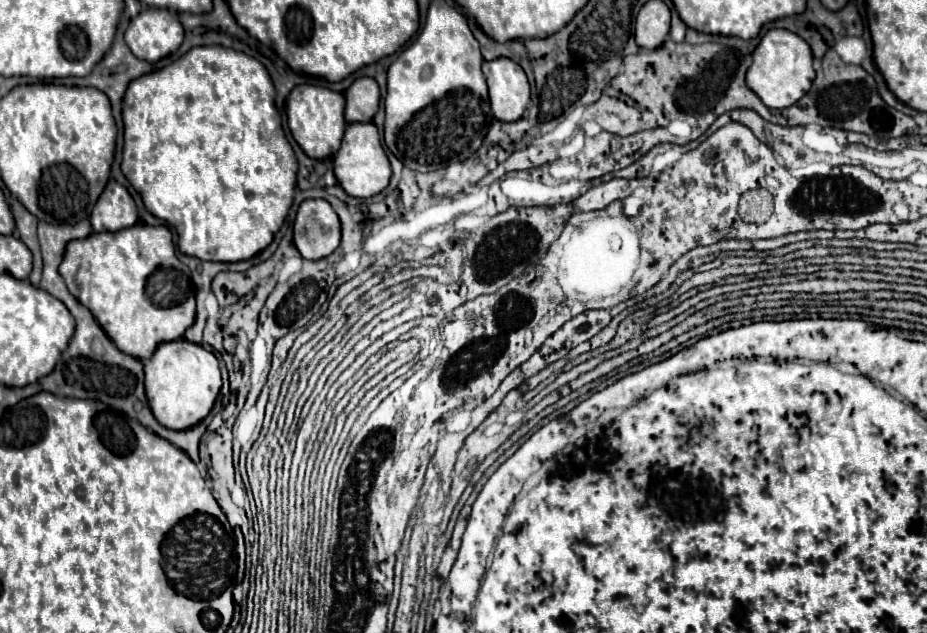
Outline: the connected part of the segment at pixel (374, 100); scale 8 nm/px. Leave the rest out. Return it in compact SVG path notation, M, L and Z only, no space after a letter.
M362 76L352 82L352 86L344 92L346 96L346 122L370 122L380 104L380 90L374 78Z

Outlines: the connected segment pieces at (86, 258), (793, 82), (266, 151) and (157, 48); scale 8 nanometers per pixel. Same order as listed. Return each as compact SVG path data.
M134 224L118 232L94 232L82 240L70 240L58 272L64 278L70 294L92 312L110 340L122 352L138 360L148 360L160 342L182 338L186 328L194 324L196 300L190 270L176 258L172 232L166 226Z
M772 28L762 36L760 44L752 52L752 66L746 72L746 84L768 108L776 110L798 102L810 90L814 76L810 46L794 32Z
M196 46L172 64L132 80L122 100L122 118L122 172L142 196L146 210L176 228L182 254L238 262L272 242L292 206L298 162L274 106L270 74L256 58L224 46Z
M166 8L142 10L126 30L126 44L136 58L158 62L176 52L184 40L178 16Z

